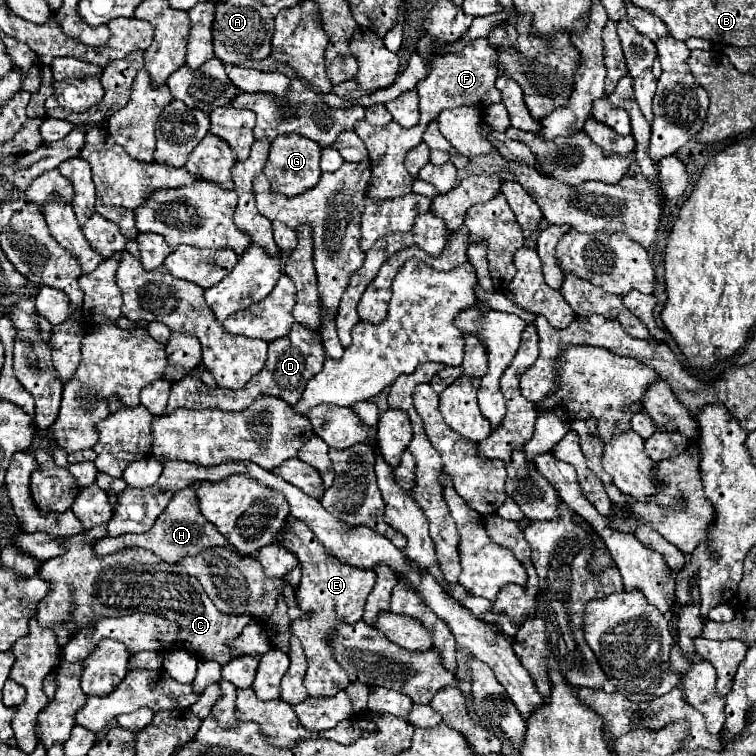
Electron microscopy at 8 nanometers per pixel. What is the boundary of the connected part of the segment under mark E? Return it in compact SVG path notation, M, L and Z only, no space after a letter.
M293 519L291 527L283 539L283 545L297 555L299 567L303 571L301 575L301 583L295 591L297 597L297 605L307 611L313 613L309 619L303 621L293 621L291 623L291 631L293 635L299 637L303 649L305 649L305 657L307 657L307 673L303 679L303 685L309 693L309 697L321 697L321 695L337 695L341 689L345 689L349 685L349 677L347 673L337 665L337 661L333 659L333 651L329 647L329 635L333 633L333 623L337 619L343 619L347 623L357 623L363 617L363 607L367 601L367 595L371 593L373 585L375 585L375 571L369 569L353 569L349 565L343 565L341 561L337 561L331 553L327 553L327 549L317 541L317 537L313 535L313 531Z

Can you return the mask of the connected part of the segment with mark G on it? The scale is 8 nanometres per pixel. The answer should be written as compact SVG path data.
M287 133L287 135L279 135L275 141L271 141L269 159L267 159L263 173L275 193L295 197L317 185L317 181L321 177L319 159L321 159L321 147L315 141L301 137L297 133Z

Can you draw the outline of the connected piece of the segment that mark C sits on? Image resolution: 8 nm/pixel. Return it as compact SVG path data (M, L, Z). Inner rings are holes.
M105 525L93 527L85 535L79 533L73 537L65 537L63 539L65 553L61 557L53 557L39 565L37 575L49 585L47 595L41 599L41 605L37 607L37 621L43 627L53 629L53 625L65 623L67 619L71 619L75 623L73 635L77 635L79 631L89 629L89 617L117 617L119 613L131 613L131 611L161 611L161 615L165 619L175 621L179 625L177 639L173 641L175 649L183 649L197 659L211 659L217 663L231 661L233 655L229 649L229 641L233 641L233 637L237 637L237 633L241 633L243 627L249 625L249 621L251 621L249 615L225 615L225 613L217 611L217 607L211 603L211 599L207 597L207 593L203 591L203 587L199 585L199 581L195 577L185 573L185 569L181 569L181 565L169 565L169 563L161 561L157 555L149 553L147 549L133 547L133 549L117 551L113 555L97 557L93 553L93 541L97 541L101 537L105 537Z

